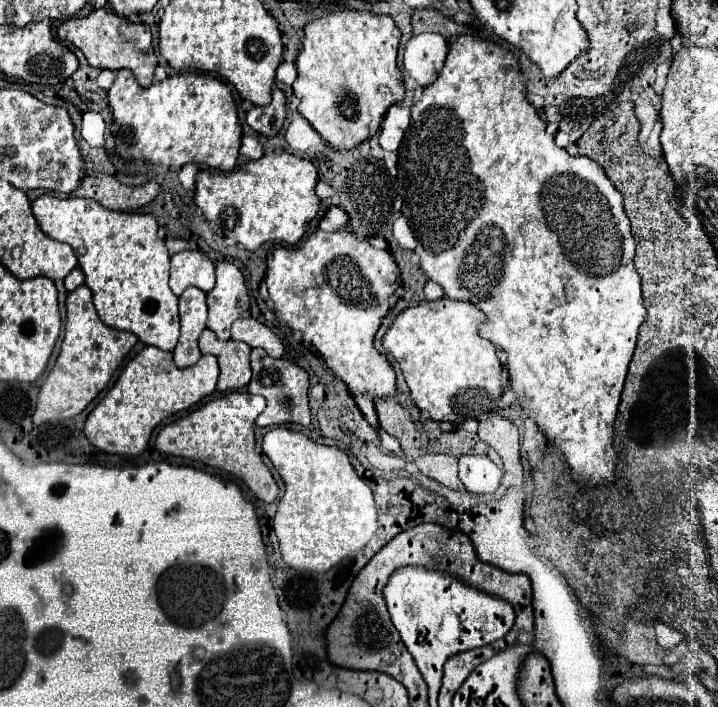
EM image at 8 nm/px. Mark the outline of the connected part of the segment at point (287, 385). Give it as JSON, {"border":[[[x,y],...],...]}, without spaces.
{"border":[[[262,348],[252,350],[252,380],[248,384],[248,392],[260,394],[266,398],[266,410],[256,418],[258,426],[278,426],[278,424],[310,424],[310,410],[308,410],[308,374],[294,362],[284,358],[276,360],[268,356]]]}

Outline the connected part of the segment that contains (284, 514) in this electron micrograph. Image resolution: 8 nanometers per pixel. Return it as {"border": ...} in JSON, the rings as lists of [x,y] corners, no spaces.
{"border":[[[282,426],[266,432],[262,450],[286,486],[274,516],[274,532],[280,542],[282,560],[290,568],[326,572],[370,542],[378,520],[374,494],[356,474],[346,452],[316,444],[302,432]]]}

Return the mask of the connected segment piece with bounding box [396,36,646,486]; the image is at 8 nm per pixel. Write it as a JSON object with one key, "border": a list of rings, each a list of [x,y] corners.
{"border":[[[458,36],[448,50],[444,68],[440,70],[436,82],[424,88],[420,102],[412,106],[412,124],[398,150],[398,180],[396,192],[404,198],[402,214],[406,216],[414,238],[418,242],[416,254],[426,276],[440,284],[450,300],[466,300],[478,306],[486,320],[480,326],[480,334],[496,348],[508,354],[508,372],[512,380],[512,390],[524,408],[524,414],[532,418],[540,430],[556,444],[566,462],[572,468],[574,478],[584,486],[594,486],[600,480],[614,478],[616,452],[612,448],[612,424],[618,414],[618,402],[628,372],[630,358],[634,354],[636,336],[640,324],[646,318],[646,308],[642,304],[640,276],[634,270],[634,238],[630,234],[630,220],[622,208],[622,194],[610,182],[606,172],[586,156],[570,156],[564,148],[554,144],[554,136],[546,134],[546,124],[538,116],[536,108],[526,100],[526,76],[520,72],[518,58],[498,44],[486,44],[474,36]]]}

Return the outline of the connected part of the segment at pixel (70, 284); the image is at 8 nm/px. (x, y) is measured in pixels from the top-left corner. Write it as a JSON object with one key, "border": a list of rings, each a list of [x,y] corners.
{"border":[[[76,266],[68,276],[66,276],[66,280],[64,280],[64,284],[66,284],[66,290],[68,292],[72,292],[72,290],[76,290],[78,286],[82,286],[84,284],[84,272]]]}

